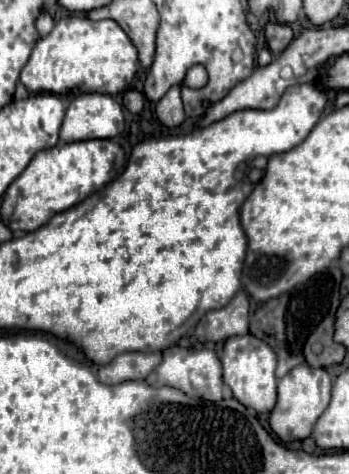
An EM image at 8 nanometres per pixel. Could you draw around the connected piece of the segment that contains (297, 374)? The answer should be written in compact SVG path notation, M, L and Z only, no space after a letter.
M299 364L279 380L277 392L279 392L279 398L269 418L271 430L283 442L303 440L311 434L313 424L317 422L317 418L323 414L323 410L331 400L331 376L327 374L325 368L311 368L309 364Z

